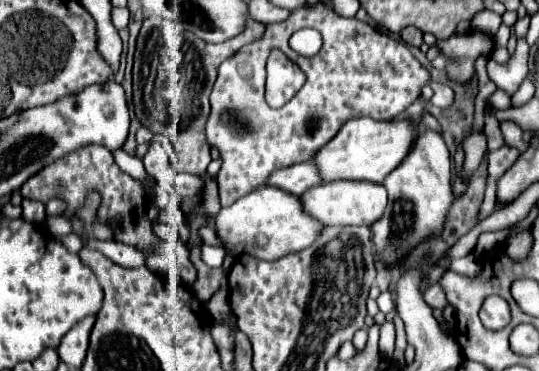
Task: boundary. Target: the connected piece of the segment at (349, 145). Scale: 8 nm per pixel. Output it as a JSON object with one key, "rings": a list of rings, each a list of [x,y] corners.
{"rings":[[[372,118],[348,120],[340,132],[312,158],[326,182],[332,180],[368,180],[382,184],[384,178],[400,166],[400,162],[410,154],[410,146],[420,134],[420,122],[412,120],[388,120],[376,122]]]}

